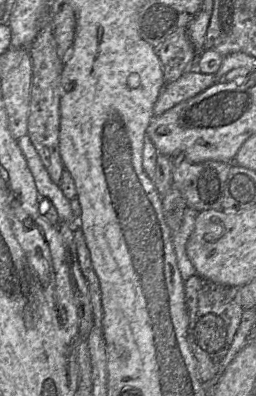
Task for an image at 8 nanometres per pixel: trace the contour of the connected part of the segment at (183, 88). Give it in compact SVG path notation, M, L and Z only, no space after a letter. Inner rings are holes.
M195 69L184 72L176 81L166 83L154 104L154 115L160 115L180 102L196 96L217 82L215 74Z

